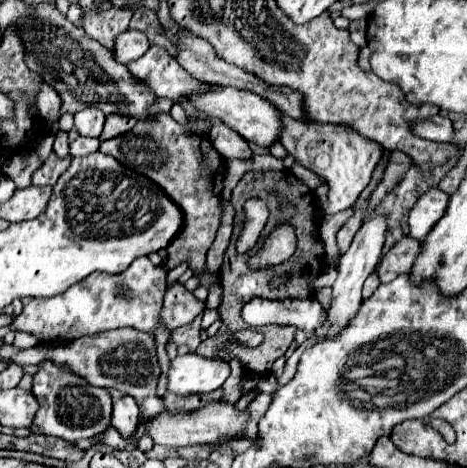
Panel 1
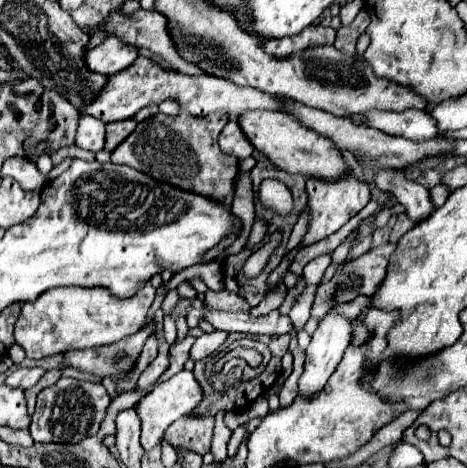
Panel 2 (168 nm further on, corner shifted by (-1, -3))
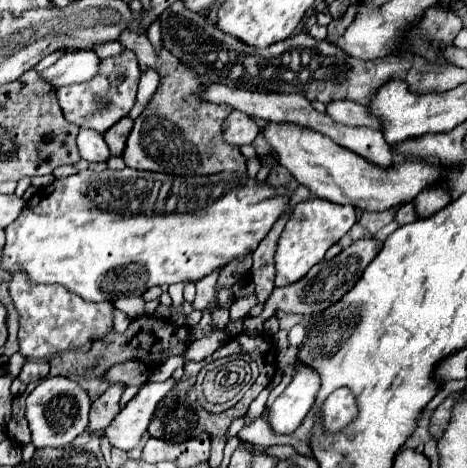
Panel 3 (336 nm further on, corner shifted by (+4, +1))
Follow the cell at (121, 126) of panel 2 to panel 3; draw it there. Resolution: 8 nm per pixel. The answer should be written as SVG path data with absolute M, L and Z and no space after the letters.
M121 118L113 128L109 128L109 132L105 134L105 142L111 150L113 156L121 156L125 150L125 140L129 136L133 128L133 120L131 118Z

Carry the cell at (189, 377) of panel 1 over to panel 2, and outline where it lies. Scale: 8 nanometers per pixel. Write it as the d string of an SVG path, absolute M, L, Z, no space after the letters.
M180 370L178 374L174 374L170 380L160 382L154 386L154 390L150 394L146 394L138 404L136 404L136 412L142 420L142 448L150 450L156 444L160 444L164 430L170 426L170 422L174 422L176 418L182 418L186 414L190 414L202 400L202 388L196 380L196 376L192 374L192 370Z

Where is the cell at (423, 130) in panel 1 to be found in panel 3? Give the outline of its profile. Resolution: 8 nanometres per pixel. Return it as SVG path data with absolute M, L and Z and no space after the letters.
M337 100L337 102L327 102L325 112L339 124L345 126L371 126L371 128L381 128L379 120L373 118L365 106L353 104L349 100Z

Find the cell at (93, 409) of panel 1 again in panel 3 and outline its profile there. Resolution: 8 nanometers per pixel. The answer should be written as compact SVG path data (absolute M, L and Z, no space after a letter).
M45 378L27 398L27 422L33 432L35 448L63 448L85 432L89 422L91 400L87 392L69 378Z

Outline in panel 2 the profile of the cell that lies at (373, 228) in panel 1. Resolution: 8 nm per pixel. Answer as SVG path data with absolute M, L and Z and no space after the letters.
M334 308L320 320L306 350L304 374L298 382L300 396L312 396L322 384L326 384L350 344L350 334L352 320L340 316Z

